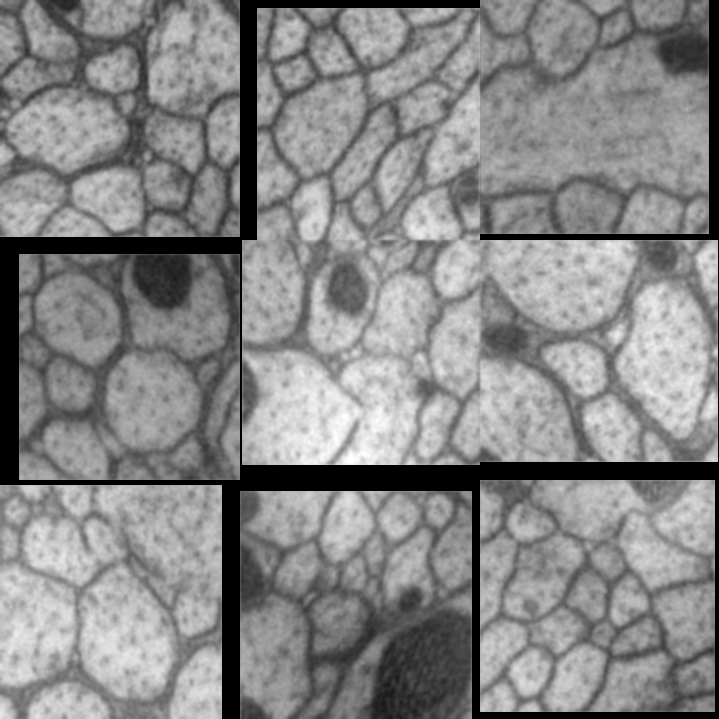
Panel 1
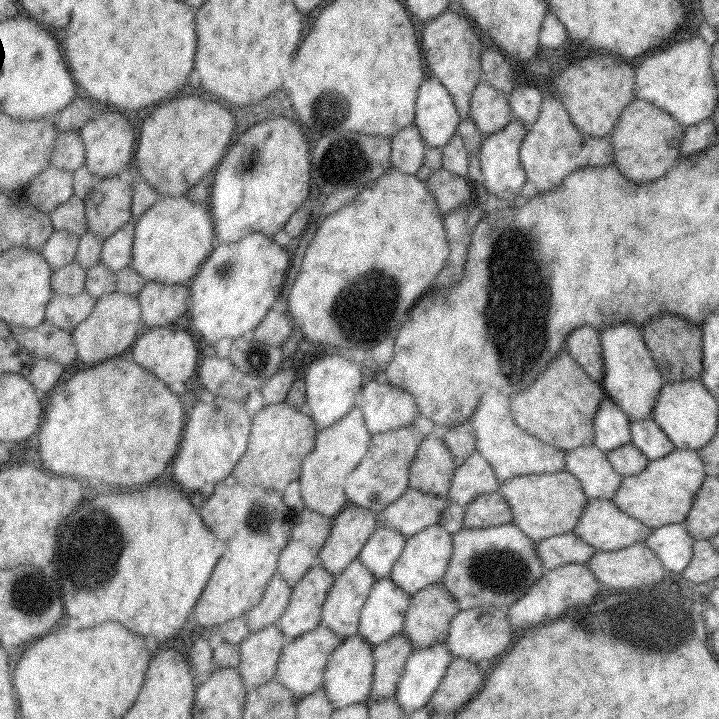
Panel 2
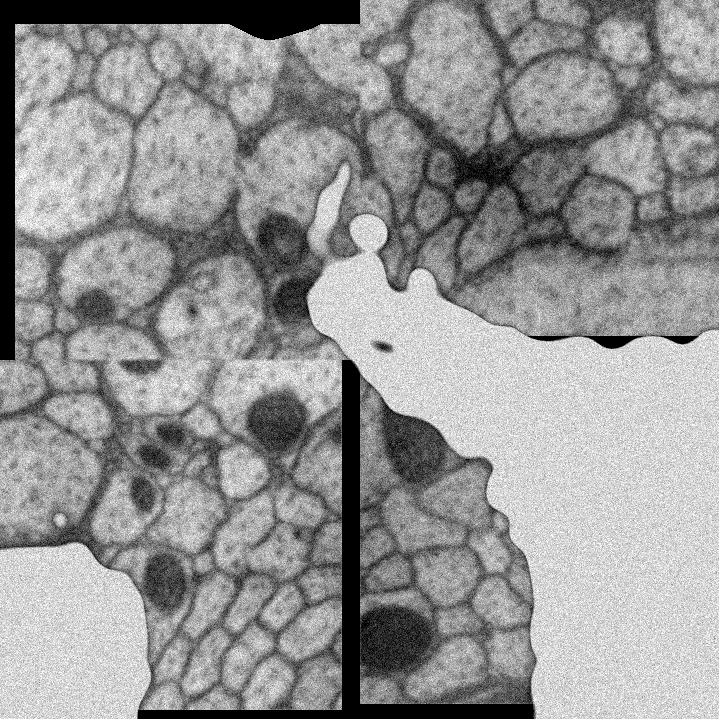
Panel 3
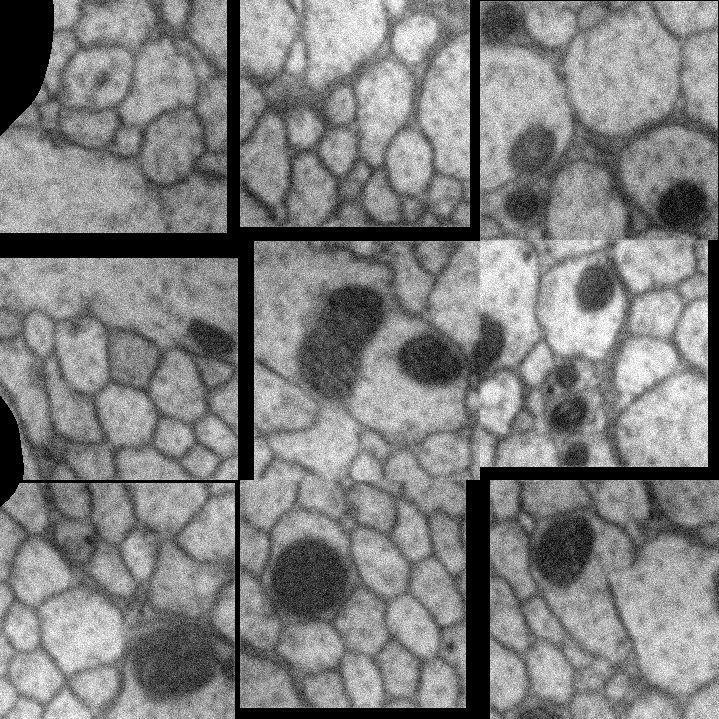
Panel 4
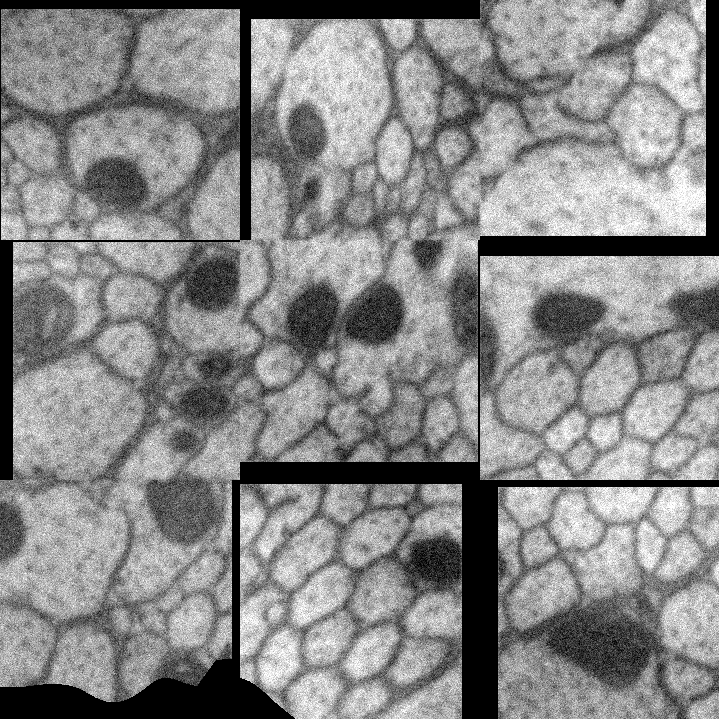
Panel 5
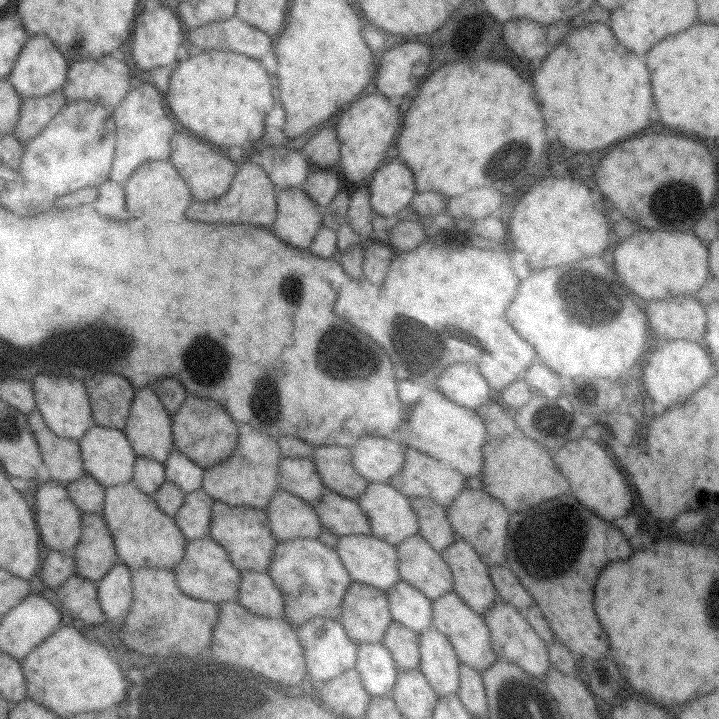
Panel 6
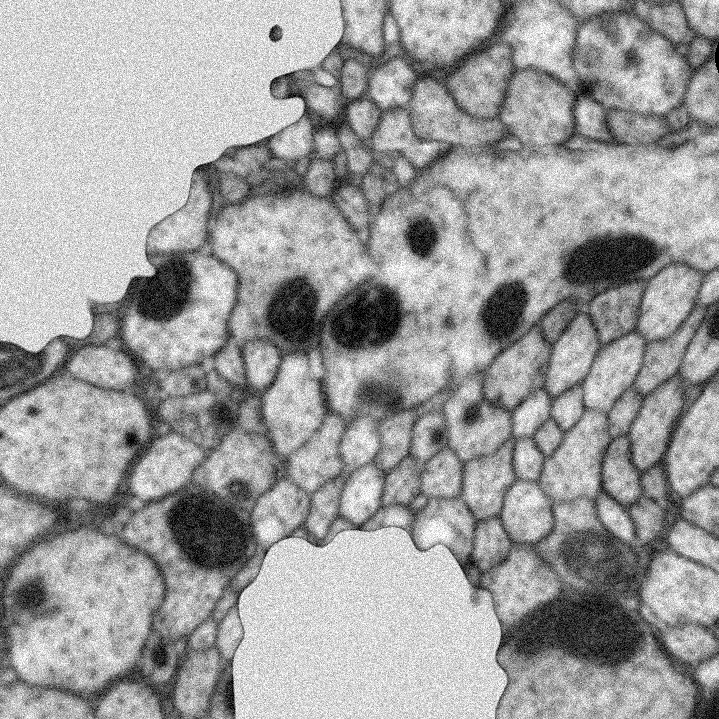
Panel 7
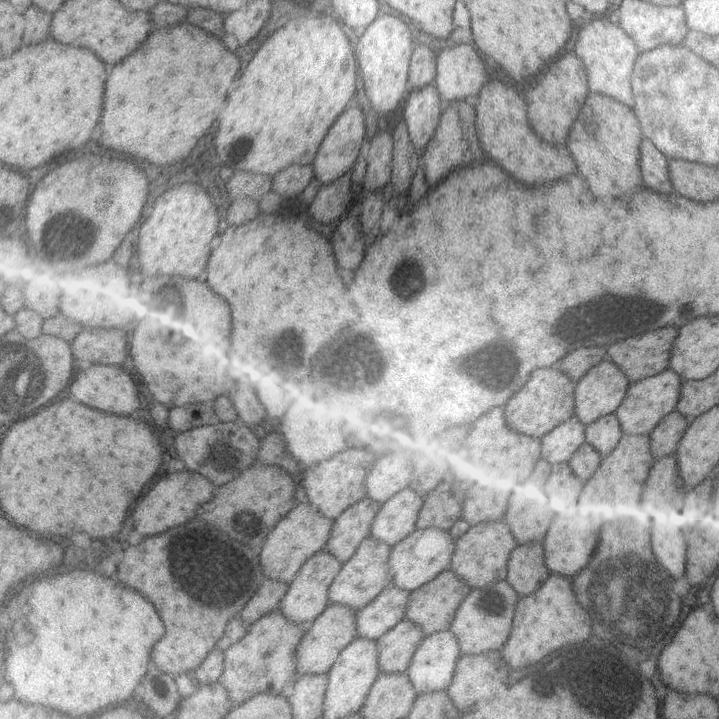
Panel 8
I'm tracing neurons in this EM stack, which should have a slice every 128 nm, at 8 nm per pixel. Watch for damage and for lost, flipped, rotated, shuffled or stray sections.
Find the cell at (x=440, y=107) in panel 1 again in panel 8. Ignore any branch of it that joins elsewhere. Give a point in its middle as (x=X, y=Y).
(x=664, y=438)

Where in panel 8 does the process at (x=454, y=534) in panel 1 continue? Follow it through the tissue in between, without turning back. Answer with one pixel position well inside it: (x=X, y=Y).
(x=503, y=126)

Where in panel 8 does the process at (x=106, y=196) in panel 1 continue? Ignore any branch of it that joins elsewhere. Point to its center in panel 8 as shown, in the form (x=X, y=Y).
(x=606, y=50)

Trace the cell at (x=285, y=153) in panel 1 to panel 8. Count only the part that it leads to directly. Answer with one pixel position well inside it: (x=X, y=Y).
(x=612, y=498)

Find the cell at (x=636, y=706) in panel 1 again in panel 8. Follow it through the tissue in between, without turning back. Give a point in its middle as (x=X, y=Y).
(x=481, y=555)

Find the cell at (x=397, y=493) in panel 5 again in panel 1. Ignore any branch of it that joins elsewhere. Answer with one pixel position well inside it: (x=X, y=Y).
(x=568, y=626)

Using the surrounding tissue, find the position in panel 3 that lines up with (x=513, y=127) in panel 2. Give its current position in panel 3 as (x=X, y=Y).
(x=453, y=228)

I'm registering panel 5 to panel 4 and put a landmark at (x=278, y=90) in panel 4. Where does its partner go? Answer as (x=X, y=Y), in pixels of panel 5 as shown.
(x=504, y=84)

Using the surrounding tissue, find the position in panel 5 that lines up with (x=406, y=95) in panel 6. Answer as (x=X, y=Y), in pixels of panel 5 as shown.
(x=390, y=48)

